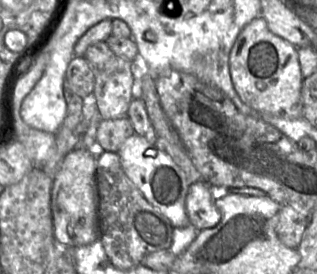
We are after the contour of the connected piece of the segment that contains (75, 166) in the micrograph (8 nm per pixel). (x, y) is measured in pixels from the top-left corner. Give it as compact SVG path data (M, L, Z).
M78 147L60 163L52 180L51 213L54 238L68 248L89 245L99 239L96 156Z

